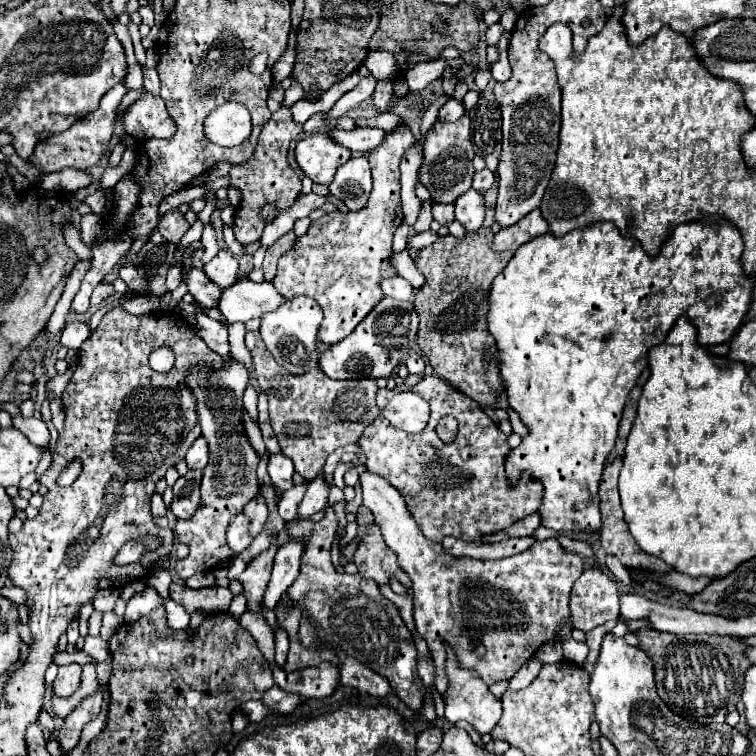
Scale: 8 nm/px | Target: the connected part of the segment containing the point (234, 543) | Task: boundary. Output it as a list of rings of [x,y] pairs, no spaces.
[[[237,514],[227,528],[227,544],[233,556],[239,556],[251,544],[251,540],[253,538],[247,532],[247,518],[243,514]]]

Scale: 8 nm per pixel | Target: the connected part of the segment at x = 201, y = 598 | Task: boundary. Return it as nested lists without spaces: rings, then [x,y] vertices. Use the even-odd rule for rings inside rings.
[[[179,582],[171,584],[169,596],[179,602],[189,614],[201,610],[205,616],[227,612],[229,604],[233,600],[233,594],[229,588],[203,588],[203,590],[191,590]]]

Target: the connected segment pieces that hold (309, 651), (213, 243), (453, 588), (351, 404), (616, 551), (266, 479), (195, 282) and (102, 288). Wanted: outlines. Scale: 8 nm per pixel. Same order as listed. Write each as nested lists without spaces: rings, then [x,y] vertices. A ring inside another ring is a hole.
[[[329,484],[329,508],[325,510],[325,518],[319,522],[311,520],[291,520],[285,524],[291,540],[305,542],[305,552],[301,556],[301,572],[293,586],[287,590],[287,598],[291,606],[278,606],[275,609],[277,626],[287,632],[291,648],[287,654],[287,662],[283,666],[285,672],[293,672],[297,668],[313,666],[317,662],[335,662],[339,664],[337,650],[343,650],[347,656],[367,664],[373,672],[385,676],[389,684],[395,688],[399,700],[403,700],[411,710],[421,714],[425,686],[417,674],[417,648],[413,638],[399,616],[399,610],[393,602],[381,596],[379,586],[373,580],[365,580],[359,574],[339,574],[331,562],[331,546],[337,532],[337,516],[333,512],[333,504],[343,500],[343,490],[335,484]],[[307,614],[311,620],[315,634],[319,636],[319,648],[305,648],[299,640],[299,622]]]
[[[211,222],[203,227],[201,243],[204,248],[202,261],[208,262],[212,258],[214,258],[219,252],[219,247],[215,236],[215,230]]]
[[[363,472],[359,474],[361,490],[363,490],[363,506],[367,506],[377,526],[383,532],[383,538],[387,546],[397,552],[399,566],[409,574],[413,580],[413,604],[415,604],[415,624],[419,636],[427,642],[429,652],[433,656],[435,664],[435,686],[441,694],[449,688],[449,680],[445,674],[445,644],[449,644],[457,656],[457,662],[461,668],[473,670],[481,676],[481,680],[491,686],[501,680],[513,678],[513,674],[533,658],[533,654],[543,646],[545,642],[551,642],[557,638],[557,632],[563,624],[571,624],[569,616],[569,596],[573,582],[583,572],[583,560],[579,554],[567,552],[557,538],[549,538],[543,542],[535,542],[529,550],[501,558],[501,560],[475,560],[475,558],[455,558],[451,554],[445,554],[441,544],[427,540],[411,514],[407,512],[403,496],[379,474]],[[503,594],[509,594],[513,600],[503,600]]]
[[[257,330],[247,332],[245,342],[253,356],[257,384],[267,394],[269,422],[281,444],[281,450],[293,460],[295,470],[309,482],[321,474],[325,458],[335,448],[357,442],[363,430],[379,416],[379,408],[375,404],[377,384],[375,380],[367,378],[331,380],[323,374],[321,368],[313,368],[301,376],[289,372],[281,376],[281,366],[267,352]]]
[[[617,458],[613,464],[607,464],[603,470],[603,478],[601,478],[601,486],[599,486],[599,496],[601,496],[601,518],[603,518],[603,528],[601,528],[601,546],[607,554],[617,556],[621,560],[621,564],[625,568],[641,568],[647,572],[669,572],[671,568],[655,556],[649,556],[647,552],[643,552],[637,542],[633,540],[627,524],[623,522],[623,510],[621,510],[621,502],[619,502],[619,492],[617,492],[617,476],[621,470],[621,460]]]
[[[266,451],[264,456],[260,459],[257,467],[257,479],[260,485],[271,485],[271,478],[267,471],[267,464],[269,459],[269,451]]]
[[[191,268],[185,274],[185,284],[187,284],[187,292],[195,298],[195,302],[207,306],[207,308],[215,308],[221,288],[217,284],[213,284],[203,270],[199,268]]]
[[[101,282],[99,286],[95,286],[95,290],[93,290],[93,296],[91,296],[91,306],[93,308],[97,308],[99,304],[103,304],[109,296],[113,296],[115,294],[115,290],[113,290],[113,284],[105,284],[105,282]]]

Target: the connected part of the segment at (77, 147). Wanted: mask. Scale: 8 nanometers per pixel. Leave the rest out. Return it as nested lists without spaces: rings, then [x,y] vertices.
[[[123,82],[113,86],[101,100],[99,108],[95,112],[89,112],[89,116],[83,116],[81,120],[77,120],[67,132],[61,132],[57,136],[49,136],[47,140],[39,142],[35,146],[35,152],[29,156],[29,164],[33,164],[39,174],[49,174],[49,172],[59,172],[63,168],[75,168],[75,170],[87,170],[93,164],[97,164],[101,160],[101,156],[107,154],[107,146],[109,140],[113,136],[113,128],[117,122],[115,110],[121,104],[121,98],[125,96],[125,86]]]

